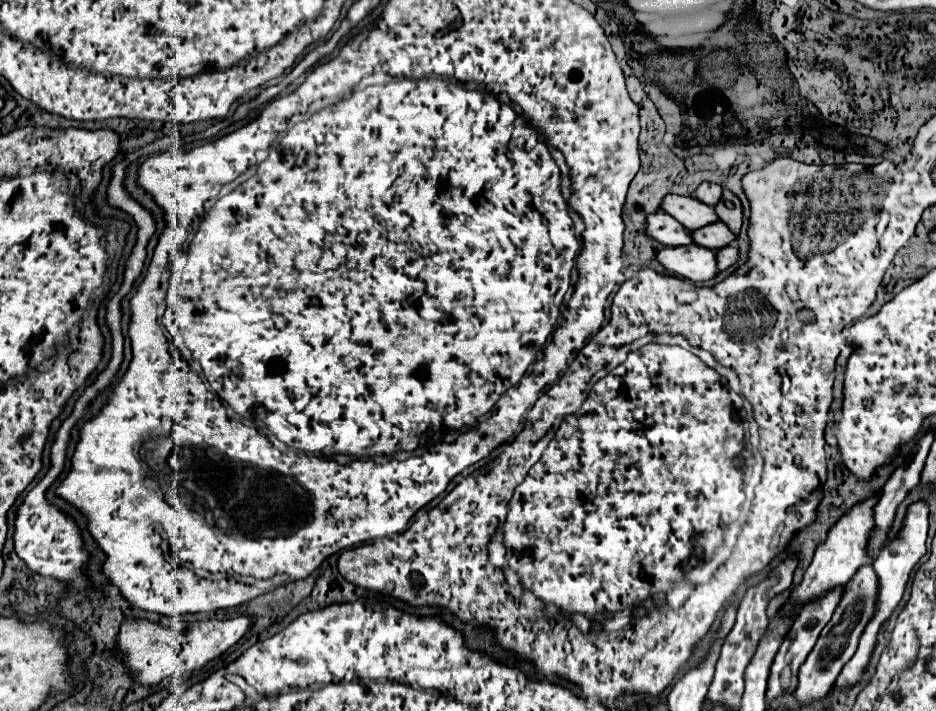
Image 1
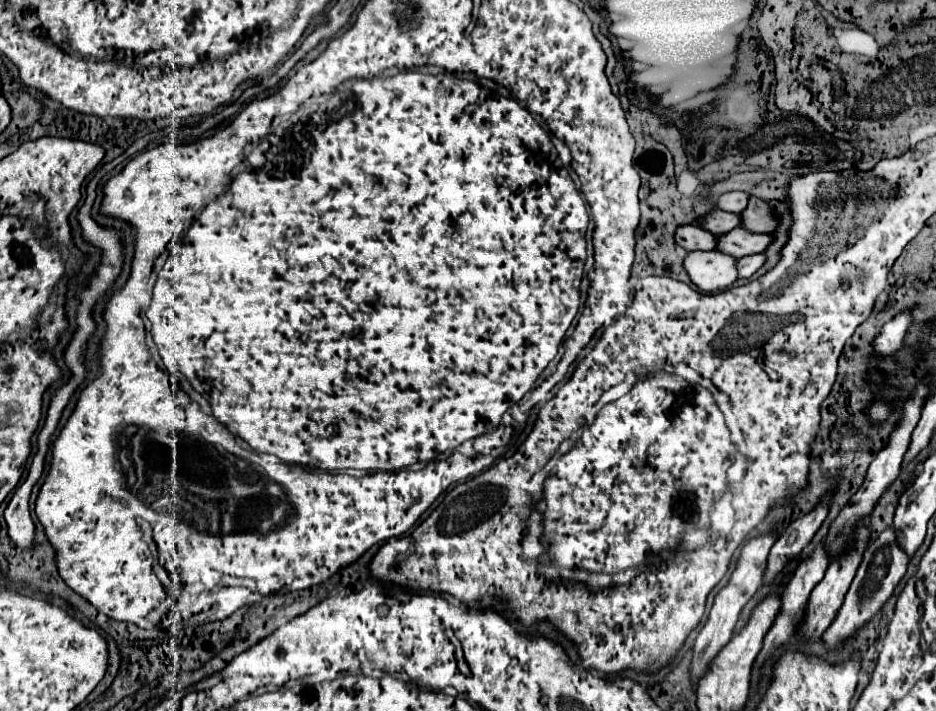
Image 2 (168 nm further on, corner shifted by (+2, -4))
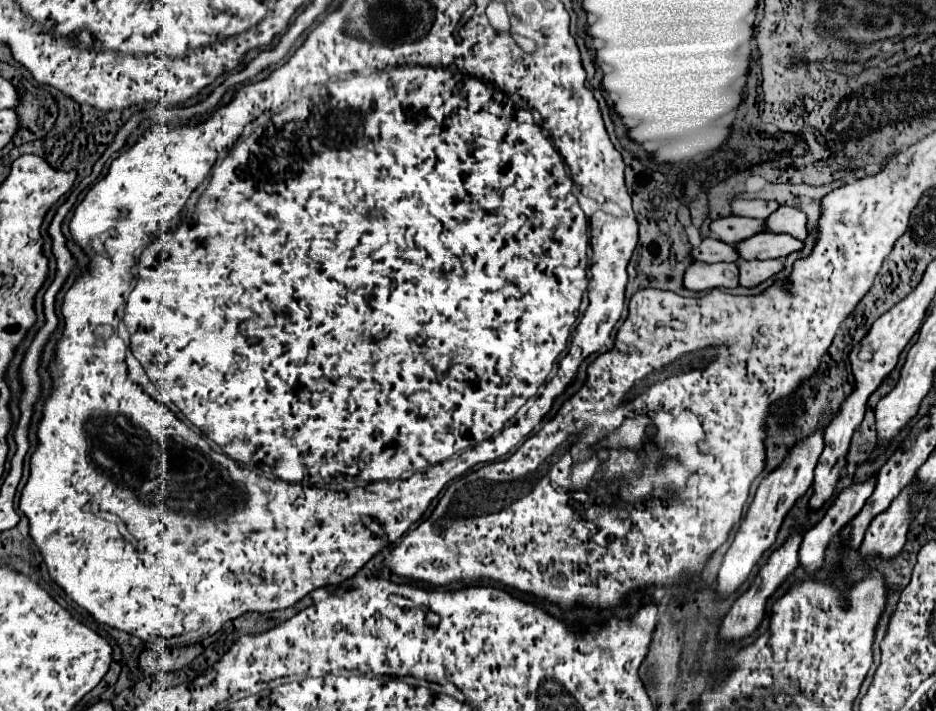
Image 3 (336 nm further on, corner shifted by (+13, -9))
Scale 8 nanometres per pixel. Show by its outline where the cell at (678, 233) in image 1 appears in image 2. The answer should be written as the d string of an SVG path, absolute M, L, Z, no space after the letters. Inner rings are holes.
M686 224L682 228L678 228L678 232L674 232L674 242L678 242L682 248L690 250L714 250L716 248L716 238L694 226L694 224Z

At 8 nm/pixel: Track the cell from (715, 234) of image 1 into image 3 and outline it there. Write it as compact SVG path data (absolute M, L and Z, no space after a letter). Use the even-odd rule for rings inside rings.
M759 233L757 237L751 237L743 243L737 243L735 249L739 251L741 259L777 259L787 257L795 251L803 249L803 241L787 235L787 233Z

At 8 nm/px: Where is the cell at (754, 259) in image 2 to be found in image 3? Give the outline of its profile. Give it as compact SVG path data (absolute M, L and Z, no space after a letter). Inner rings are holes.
M769 259L769 261L741 261L739 273L741 273L741 285L743 287L757 287L759 283L767 281L769 277L777 275L785 267L783 259Z

